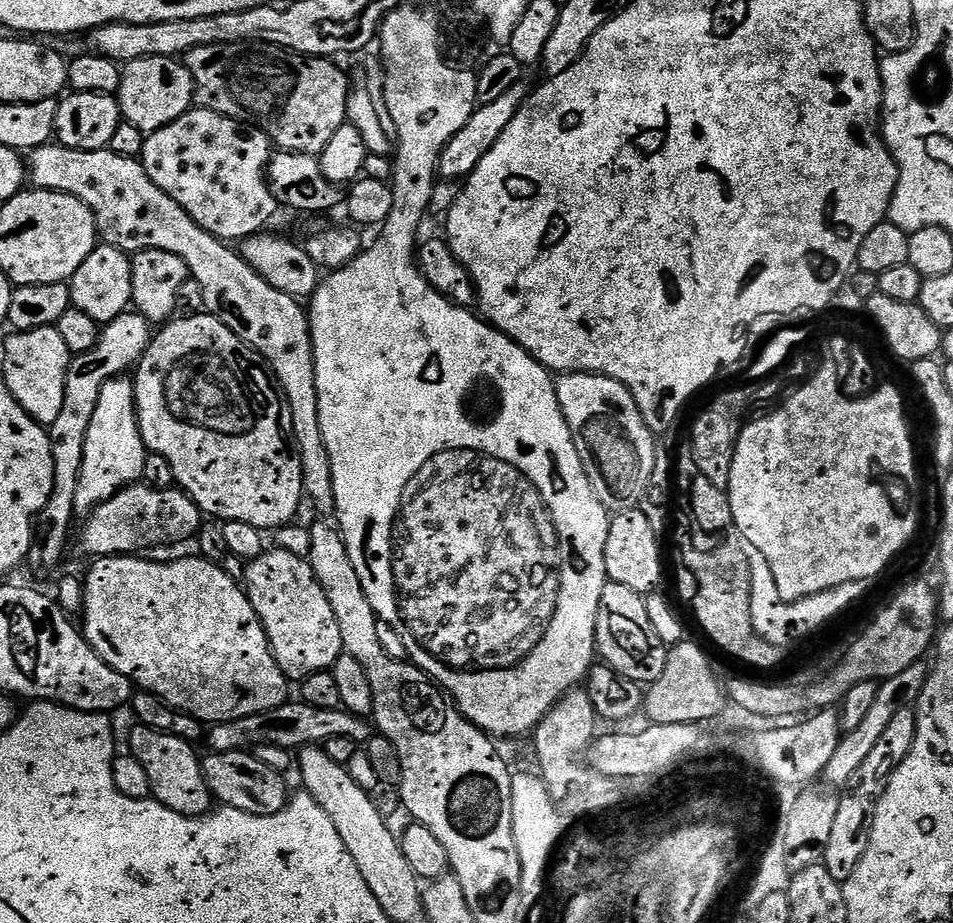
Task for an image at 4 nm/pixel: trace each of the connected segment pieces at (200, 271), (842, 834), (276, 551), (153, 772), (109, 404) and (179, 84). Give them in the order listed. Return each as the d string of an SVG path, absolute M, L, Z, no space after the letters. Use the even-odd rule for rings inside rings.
M49 142L41 148L31 149L26 160L26 176L33 189L77 196L95 214L96 230L102 237L103 243L129 254L146 250L166 250L170 254L178 254L178 258L186 262L191 279L201 284L200 292L204 295L205 306L208 307L205 309L211 315L217 316L236 336L245 337L256 352L262 353L269 368L275 373L276 380L279 381L291 408L293 436L296 438L298 455L302 462L305 495L309 501L312 500L320 512L319 515L331 515L336 506L332 467L317 416L317 378L313 346L310 342L300 344L300 336L308 338L312 335L310 316L305 309L304 312L300 309L301 301L282 290L274 290L274 286L270 286L270 282L259 276L235 247L229 246L216 236L211 236L205 228L198 226L198 222L194 222L194 218L190 218L190 214L186 214L186 210L182 210L182 206L178 206L178 202L170 198L170 194L162 191L148 177L139 159L114 154L110 150L83 152L67 148L58 142Z
M909 706L898 710L890 721L890 726L882 733L878 746L874 746L870 758L862 762L856 779L850 787L839 797L838 815L834 818L834 827L830 833L830 842L824 844L823 865L838 881L845 881L854 874L858 862L862 862L862 854L866 854L866 846L870 842L874 814L878 810L878 802L882 794L886 794L886 786L890 778L898 770L901 762L912 751L912 743L916 737L916 708Z
M271 548L247 561L242 584L248 593L248 600L254 606L256 619L264 627L268 645L272 648L278 666L289 681L302 682L310 674L331 670L338 658L345 655L342 630L338 630L338 618L334 618L334 610L330 610L330 602L326 602L326 594L307 559L301 553L299 556L284 548Z
M136 726L128 744L132 747L129 748L130 754L138 762L142 762L142 767L146 769L146 774L150 778L151 799L157 800L162 806L166 806L183 816L207 816L209 812L213 811L214 797L204 777L204 765L201 757L199 755L196 757L196 752L192 749L195 747L189 741L160 732L156 728Z
M128 374L116 376L102 386L98 394L98 406L94 406L94 418L90 418L90 430L86 430L86 450L82 450L82 470L76 491L77 513L89 513L99 504L114 498L122 489L137 483L144 475L144 463L148 453L140 433L140 420L136 416L136 386L133 377Z
M147 56L127 61L120 73L120 114L127 123L138 126L145 134L157 132L162 126L174 122L194 104L194 89L190 70L179 59L171 56Z

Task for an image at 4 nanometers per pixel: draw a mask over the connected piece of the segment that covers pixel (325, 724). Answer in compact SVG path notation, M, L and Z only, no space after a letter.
M289 702L274 710L250 714L246 718L237 720L228 720L224 724L213 724L207 729L206 741L208 740L209 749L212 752L252 750L259 744L299 750L323 745L324 741L330 738L350 738L356 745L364 746L372 735L374 735L373 725L365 717L346 712L343 707L334 710L318 710L318 706L310 706L303 702Z

